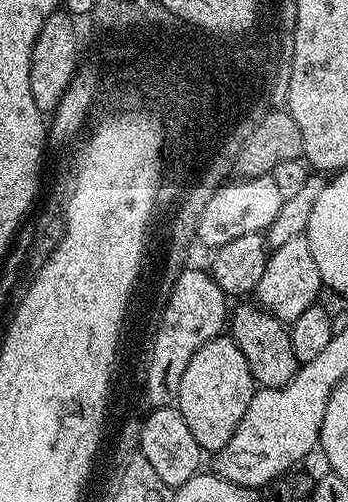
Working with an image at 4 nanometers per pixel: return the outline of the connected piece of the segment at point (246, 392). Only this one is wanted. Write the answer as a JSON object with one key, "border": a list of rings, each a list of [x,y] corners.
{"border":[[[222,336],[204,342],[199,352],[191,356],[191,364],[187,364],[187,372],[183,372],[183,384],[179,384],[175,405],[183,420],[187,420],[187,428],[191,428],[191,436],[195,436],[195,444],[199,444],[202,451],[222,450],[227,440],[235,436],[235,428],[239,428],[239,420],[243,420],[247,404],[251,404],[254,389],[247,356],[239,352],[232,337]]]}

